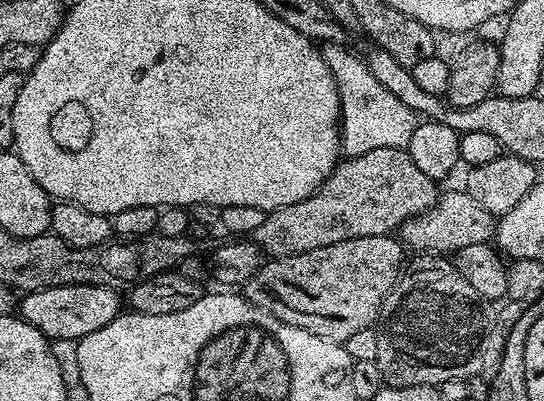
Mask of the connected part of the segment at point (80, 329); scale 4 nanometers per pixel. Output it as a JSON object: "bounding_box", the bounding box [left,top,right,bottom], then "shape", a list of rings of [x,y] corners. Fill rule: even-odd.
{"bounding_box":[18,285,118,340],"shape":[[[77,285],[55,286],[51,289],[26,292],[19,301],[18,312],[20,318],[35,325],[49,340],[78,340],[87,333],[102,329],[103,325],[109,324],[117,314],[118,309],[101,309],[107,307],[107,295],[110,288],[101,291],[101,286]],[[105,299],[105,305],[101,301]]]}

